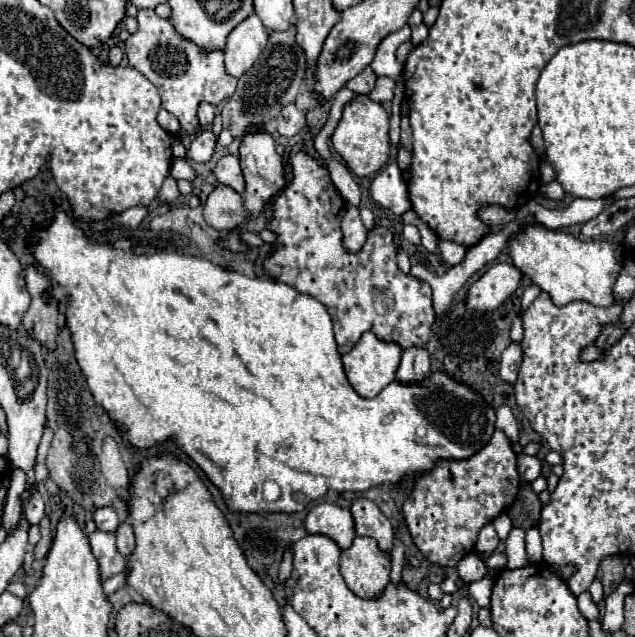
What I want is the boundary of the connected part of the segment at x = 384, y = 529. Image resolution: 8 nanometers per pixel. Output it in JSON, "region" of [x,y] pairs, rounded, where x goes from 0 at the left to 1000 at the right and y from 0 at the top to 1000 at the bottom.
{"region":[[[565,783],[553,793],[553,805],[559,815],[562,840],[591,846],[600,865],[616,868],[619,849],[622,849],[622,834],[619,834],[619,824],[613,821],[613,815],[597,802],[597,796],[581,783]]]}

